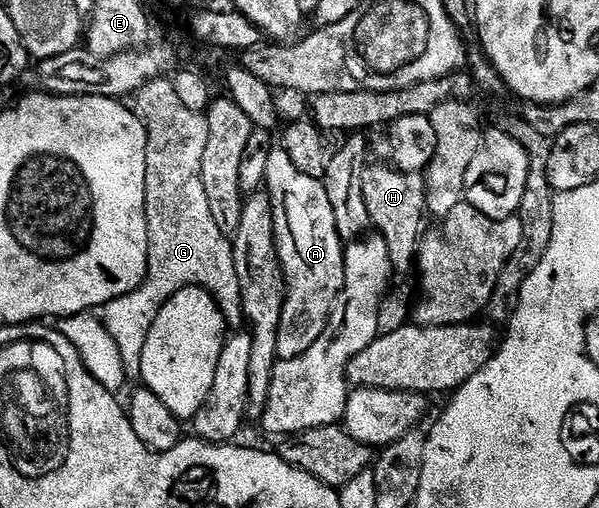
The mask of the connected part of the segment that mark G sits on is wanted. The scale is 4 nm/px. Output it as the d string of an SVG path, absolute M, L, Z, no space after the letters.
M169 78L147 82L136 93L135 100L146 134L145 213L149 269L139 287L107 302L99 310L100 322L107 334L111 334L115 346L119 346L119 358L123 358L125 375L129 378L140 377L143 342L155 322L157 311L180 288L192 286L211 293L225 316L226 325L237 326L243 320L233 246L230 237L221 232L215 218L211 218L211 206L207 206L207 194L203 190L201 163L209 133L205 117L195 110L187 110L187 106L179 102L179 94L175 94L175 86Z

